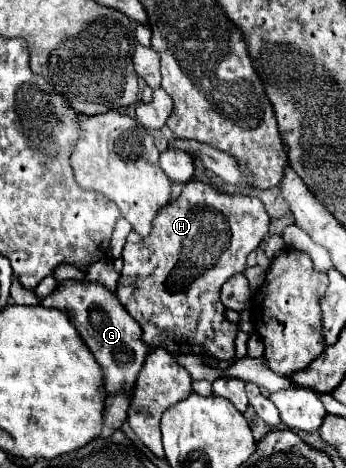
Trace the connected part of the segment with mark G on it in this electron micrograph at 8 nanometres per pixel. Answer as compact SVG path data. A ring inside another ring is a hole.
M66 280L50 296L42 298L42 306L56 308L68 314L72 326L78 330L88 350L102 368L104 390L108 396L122 390L130 392L134 388L136 376L150 346L146 346L146 342L142 340L142 330L138 328L138 322L122 308L122 304L118 304L118 298L106 286L98 282Z

